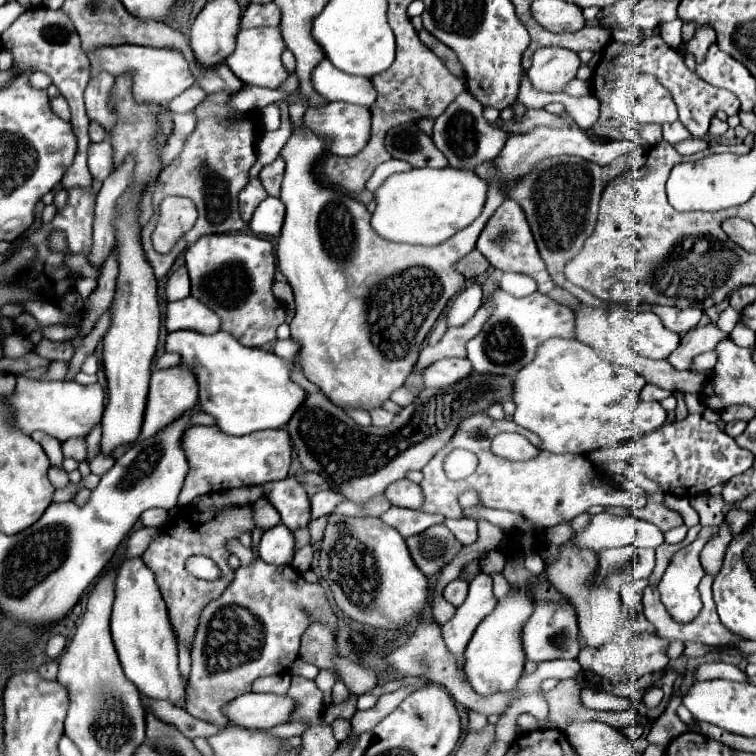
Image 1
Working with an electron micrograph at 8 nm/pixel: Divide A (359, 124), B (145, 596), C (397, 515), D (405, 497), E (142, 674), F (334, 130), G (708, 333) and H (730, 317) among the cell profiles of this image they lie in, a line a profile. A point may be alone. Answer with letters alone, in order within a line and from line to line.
A F
B E
C
D
G
H

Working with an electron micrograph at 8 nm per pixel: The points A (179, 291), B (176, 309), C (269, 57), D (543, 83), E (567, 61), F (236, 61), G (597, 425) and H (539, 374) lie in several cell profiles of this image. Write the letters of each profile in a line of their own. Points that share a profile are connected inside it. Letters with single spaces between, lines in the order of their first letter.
A
B
C F
D E
G H

